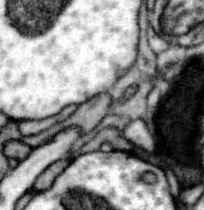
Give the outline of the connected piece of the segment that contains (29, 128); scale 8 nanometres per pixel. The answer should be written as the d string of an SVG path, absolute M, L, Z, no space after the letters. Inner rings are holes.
M49 117L47 121L45 119L43 121L19 121L17 125L19 125L19 131L21 133L41 133L43 129L51 127L55 121L57 121L55 117Z

